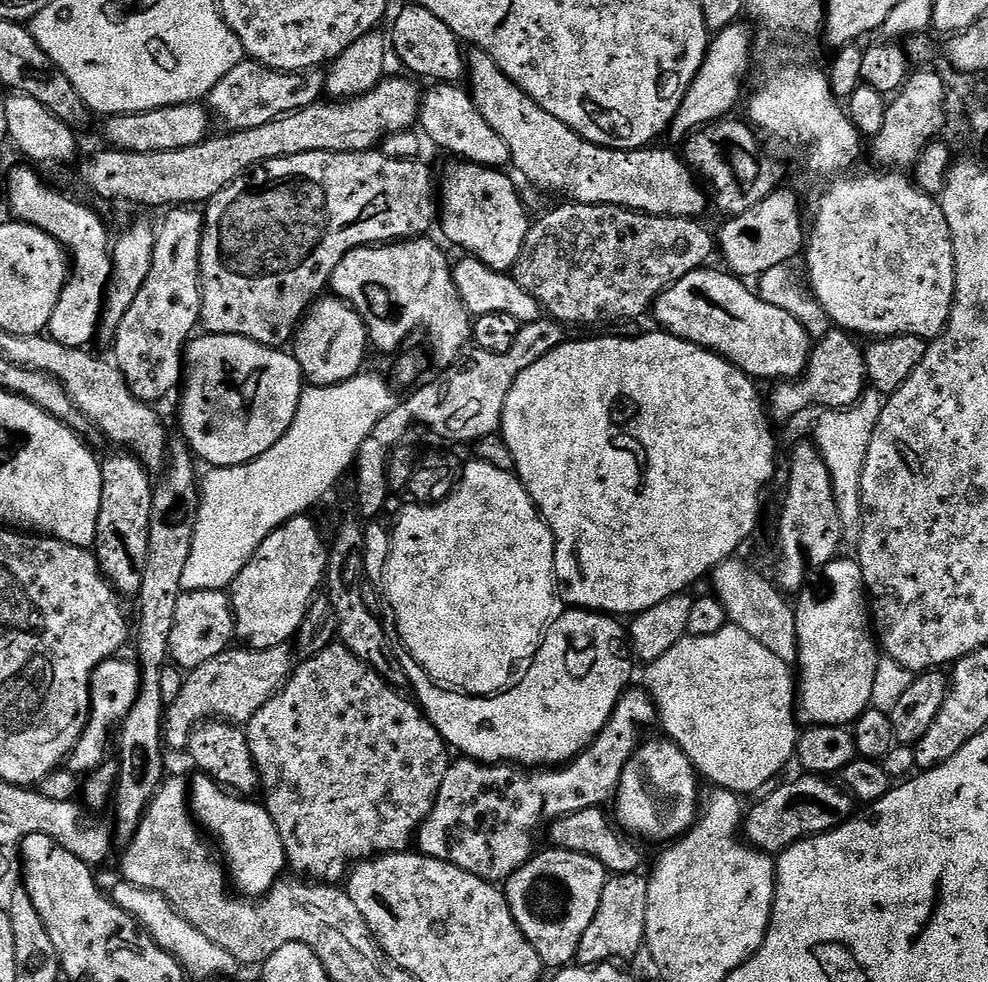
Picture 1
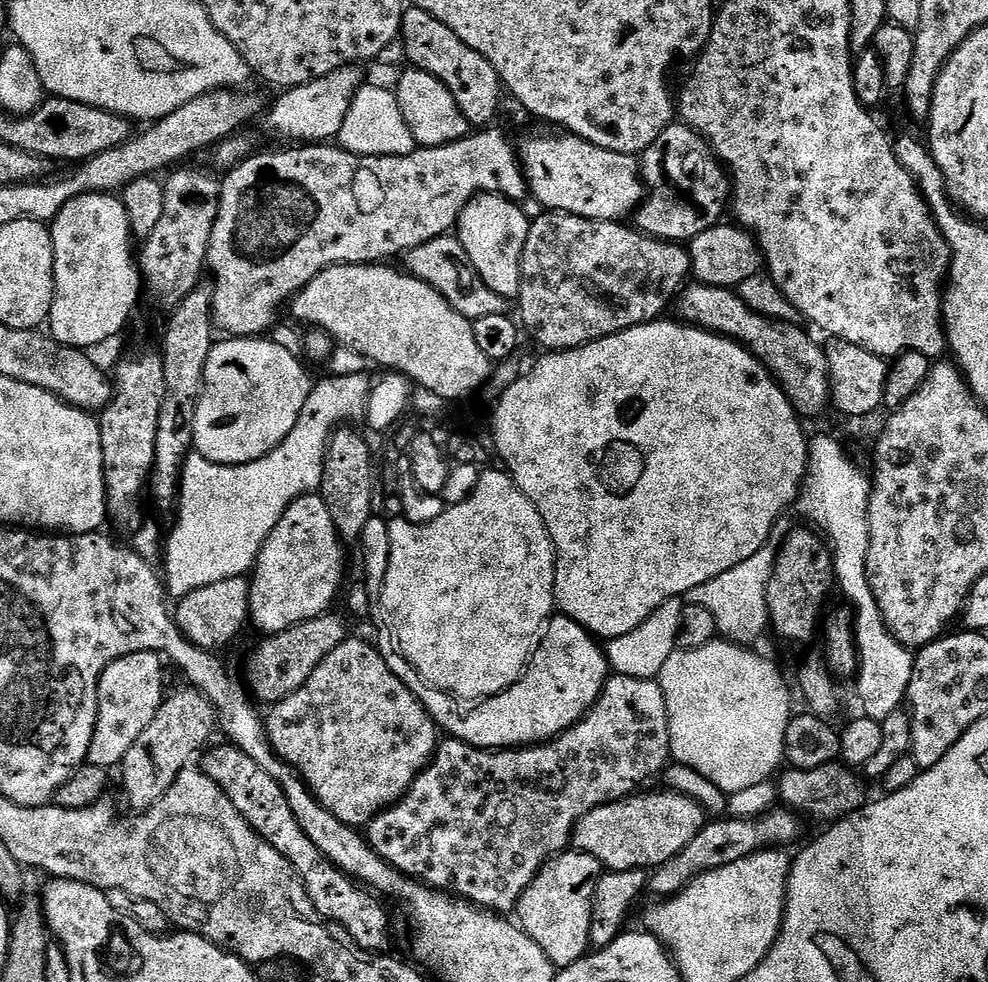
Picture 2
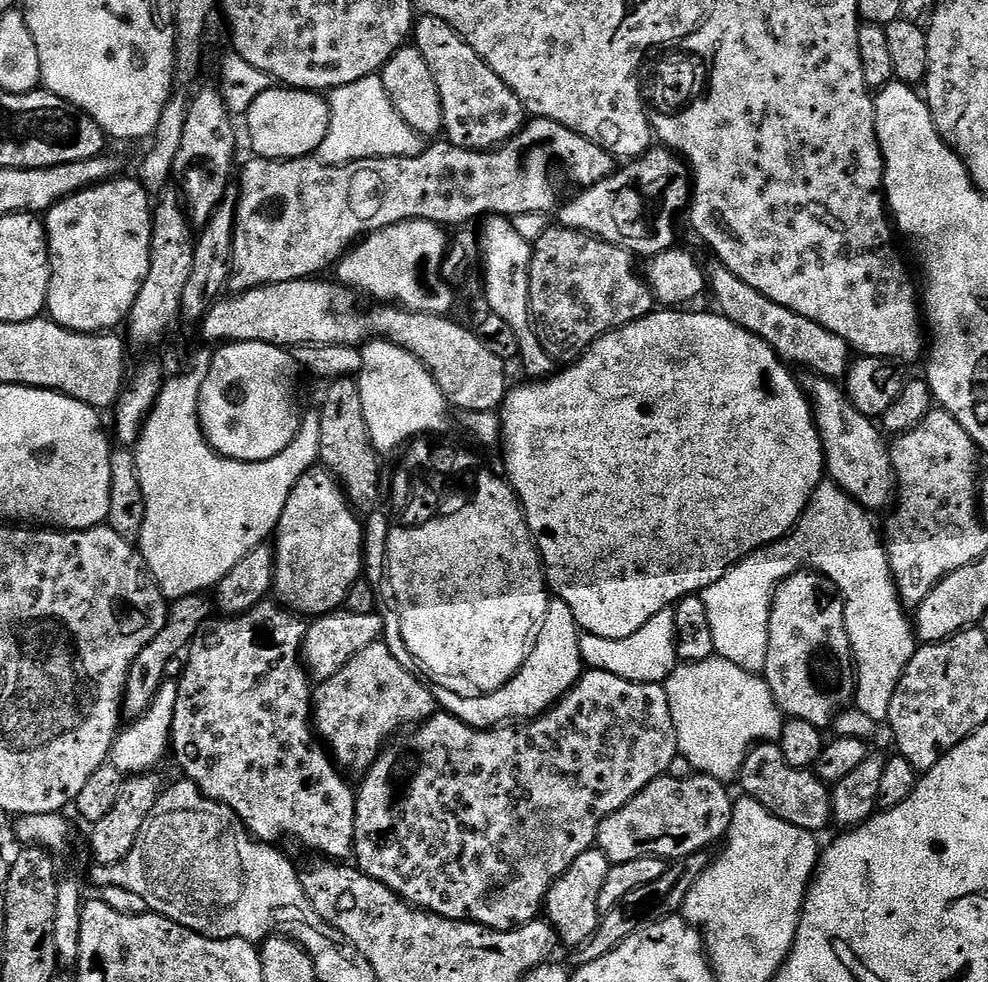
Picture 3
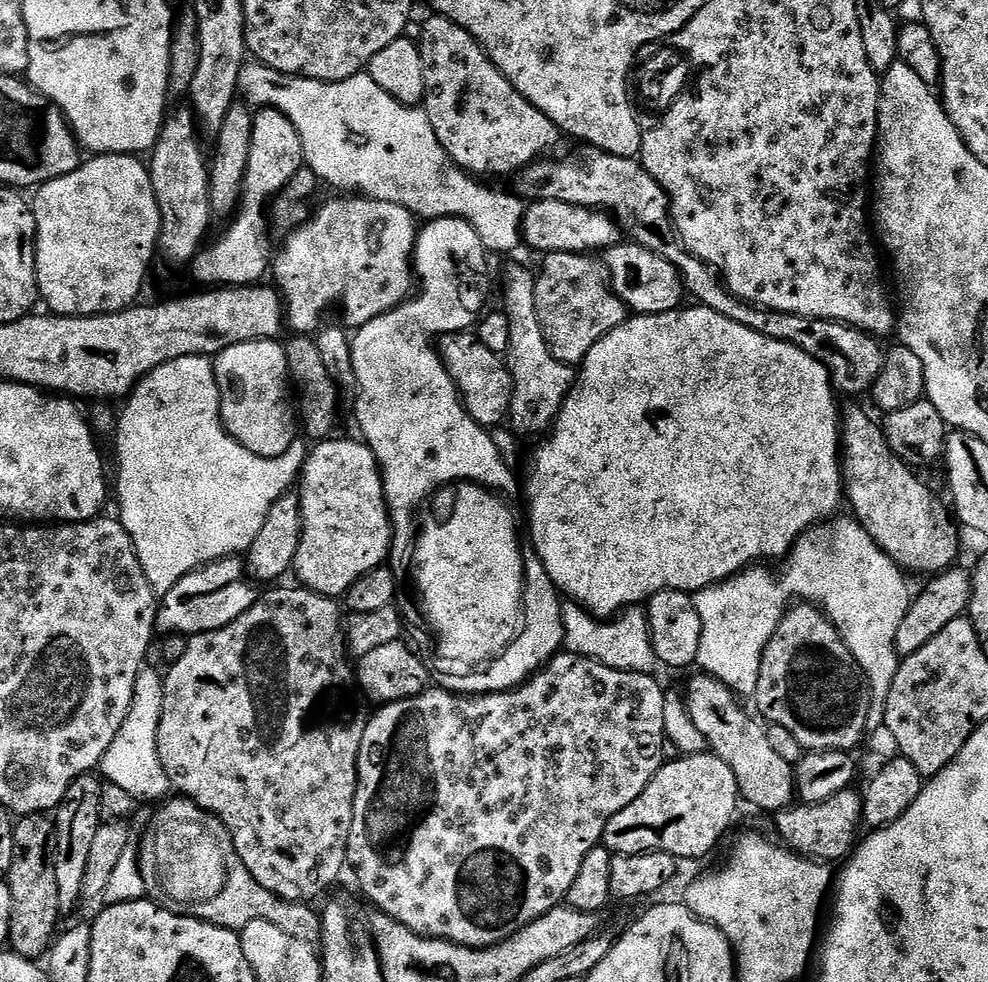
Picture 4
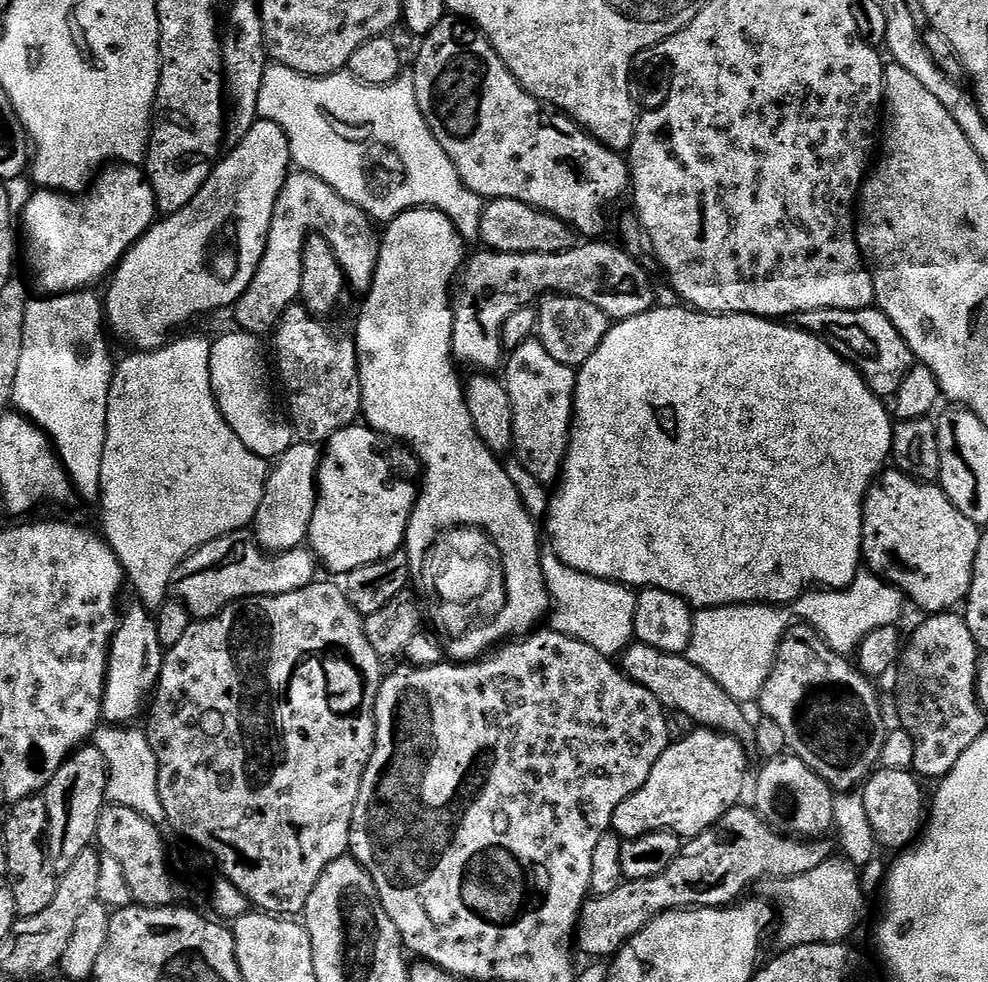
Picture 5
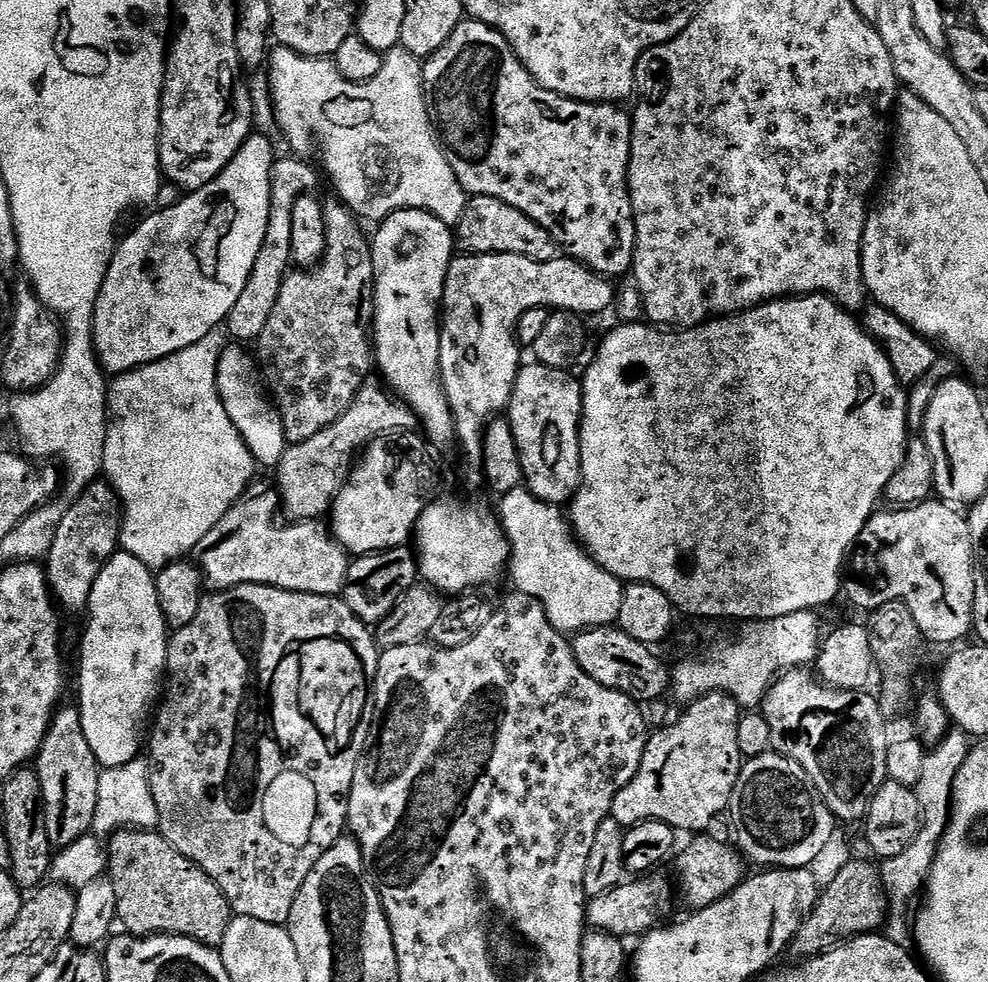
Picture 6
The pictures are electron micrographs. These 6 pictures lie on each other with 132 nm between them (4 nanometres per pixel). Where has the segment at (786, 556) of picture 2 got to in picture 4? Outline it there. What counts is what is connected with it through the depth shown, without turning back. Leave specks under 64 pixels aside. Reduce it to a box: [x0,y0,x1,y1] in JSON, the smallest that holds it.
[755,602,870,754]

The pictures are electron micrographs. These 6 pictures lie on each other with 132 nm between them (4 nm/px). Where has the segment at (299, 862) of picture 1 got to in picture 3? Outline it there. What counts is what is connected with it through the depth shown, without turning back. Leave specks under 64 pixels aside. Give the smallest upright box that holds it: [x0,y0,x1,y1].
[310,642,437,774]

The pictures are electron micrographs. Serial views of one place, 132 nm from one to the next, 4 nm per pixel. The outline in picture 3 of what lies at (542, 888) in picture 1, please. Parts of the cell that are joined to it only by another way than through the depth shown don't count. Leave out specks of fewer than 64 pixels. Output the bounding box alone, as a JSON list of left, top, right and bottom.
[546,846,609,949]

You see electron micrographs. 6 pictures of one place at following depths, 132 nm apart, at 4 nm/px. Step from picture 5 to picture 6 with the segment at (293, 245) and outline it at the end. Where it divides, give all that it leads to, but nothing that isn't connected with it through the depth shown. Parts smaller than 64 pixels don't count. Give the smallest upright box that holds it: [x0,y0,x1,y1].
[226,159,320,342]

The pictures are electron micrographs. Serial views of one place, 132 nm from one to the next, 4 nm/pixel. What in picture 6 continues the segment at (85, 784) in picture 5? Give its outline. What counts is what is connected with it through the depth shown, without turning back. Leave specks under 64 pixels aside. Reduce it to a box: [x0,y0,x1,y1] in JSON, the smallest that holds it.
[34,706,101,850]

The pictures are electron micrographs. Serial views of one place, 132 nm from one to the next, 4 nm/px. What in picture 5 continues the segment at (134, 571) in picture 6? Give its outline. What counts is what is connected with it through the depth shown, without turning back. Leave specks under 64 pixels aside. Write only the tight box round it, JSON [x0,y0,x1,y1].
[103,607,166,726]

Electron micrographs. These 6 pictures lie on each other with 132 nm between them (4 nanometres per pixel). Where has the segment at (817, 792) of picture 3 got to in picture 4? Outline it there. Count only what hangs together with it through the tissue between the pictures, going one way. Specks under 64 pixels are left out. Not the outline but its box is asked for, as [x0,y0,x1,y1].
[686,675,798,814]

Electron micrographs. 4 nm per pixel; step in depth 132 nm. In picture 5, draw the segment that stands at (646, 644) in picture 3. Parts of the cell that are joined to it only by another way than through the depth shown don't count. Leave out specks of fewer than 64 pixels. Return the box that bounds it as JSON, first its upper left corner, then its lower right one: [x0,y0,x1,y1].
[540,550,637,658]

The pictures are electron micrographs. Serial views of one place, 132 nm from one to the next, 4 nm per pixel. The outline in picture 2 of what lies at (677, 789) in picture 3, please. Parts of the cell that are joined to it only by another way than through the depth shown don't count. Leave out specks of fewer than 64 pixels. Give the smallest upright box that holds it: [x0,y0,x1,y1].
[571,790,706,872]

